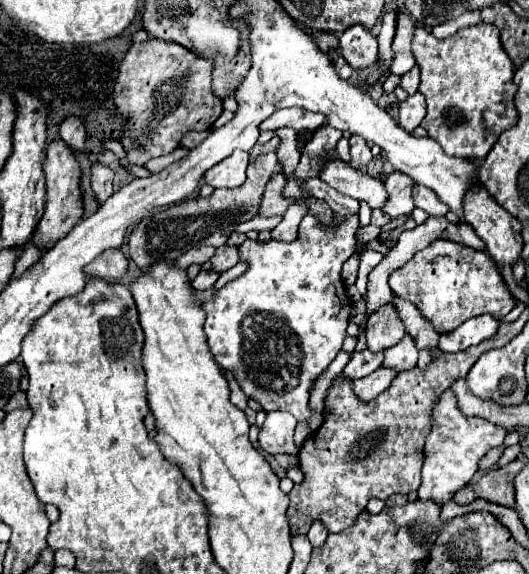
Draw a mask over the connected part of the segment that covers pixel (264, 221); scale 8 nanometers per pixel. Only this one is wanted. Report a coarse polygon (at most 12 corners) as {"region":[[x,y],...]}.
{"region":[[255,216],[235,226],[236,231],[271,231],[281,222],[281,216]]}

